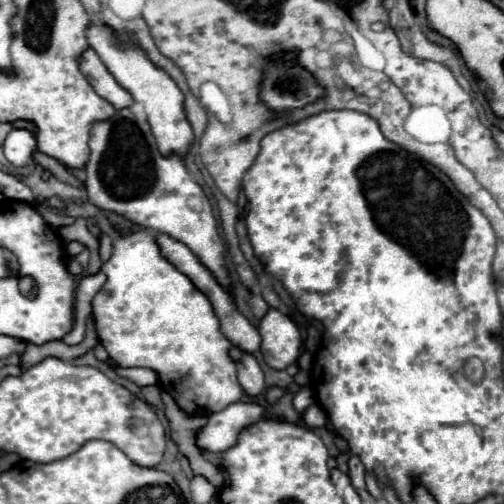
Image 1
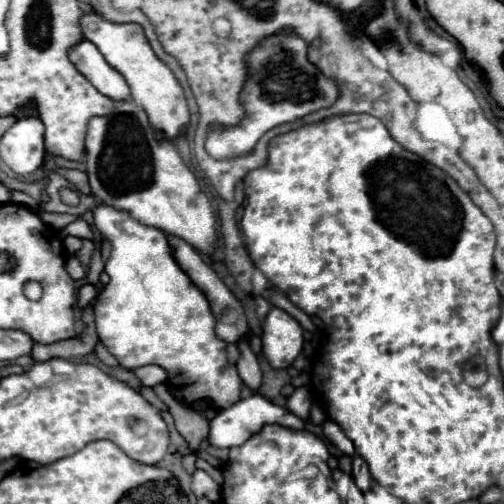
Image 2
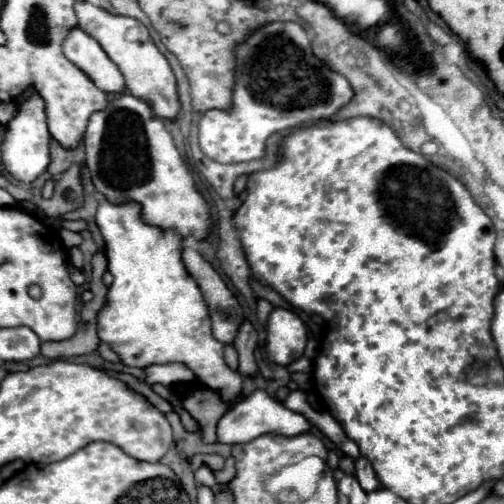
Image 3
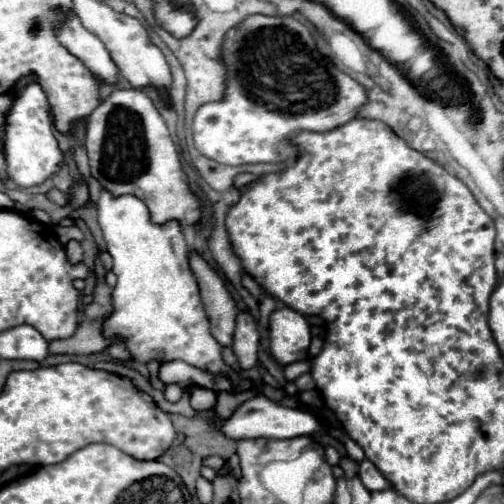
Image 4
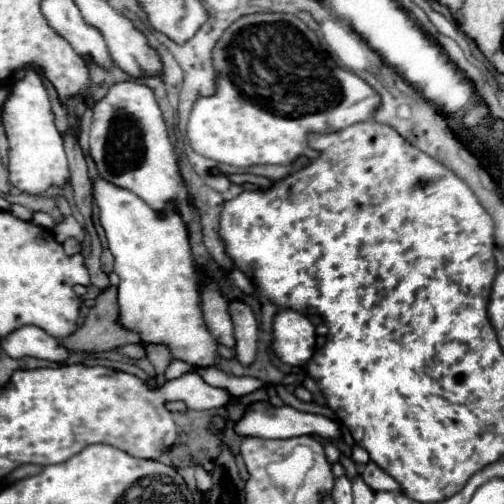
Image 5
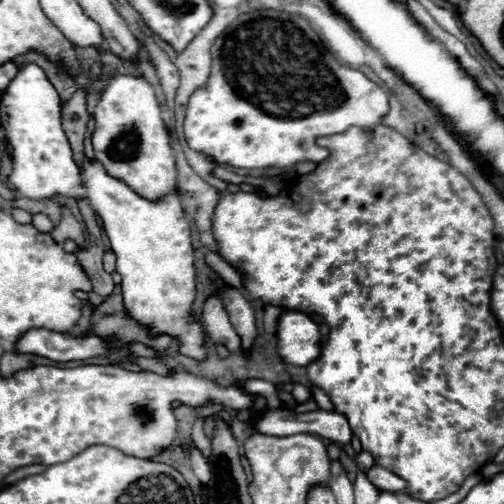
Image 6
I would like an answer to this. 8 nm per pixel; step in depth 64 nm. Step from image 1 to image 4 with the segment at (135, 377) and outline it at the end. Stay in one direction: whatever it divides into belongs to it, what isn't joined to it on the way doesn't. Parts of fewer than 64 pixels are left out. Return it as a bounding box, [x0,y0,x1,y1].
[158,360,232,392]

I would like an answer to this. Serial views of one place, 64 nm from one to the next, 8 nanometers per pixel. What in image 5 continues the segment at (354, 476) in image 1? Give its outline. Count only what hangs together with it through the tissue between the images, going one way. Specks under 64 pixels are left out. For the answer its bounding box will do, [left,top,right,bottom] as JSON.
[360,460,400,490]

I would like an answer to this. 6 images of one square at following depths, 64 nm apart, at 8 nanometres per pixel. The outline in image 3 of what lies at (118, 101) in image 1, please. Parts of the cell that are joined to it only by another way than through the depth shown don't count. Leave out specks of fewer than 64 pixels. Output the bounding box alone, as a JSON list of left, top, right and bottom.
[64,28,126,94]

